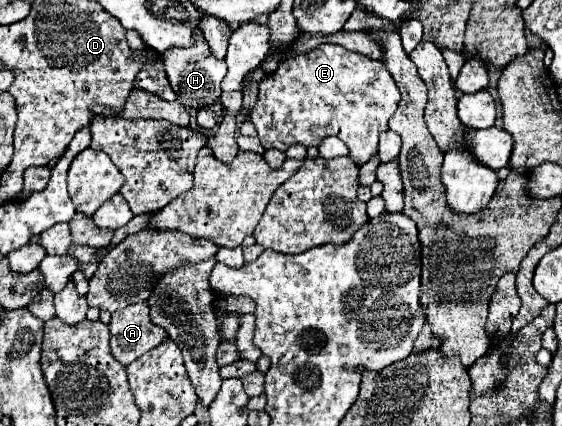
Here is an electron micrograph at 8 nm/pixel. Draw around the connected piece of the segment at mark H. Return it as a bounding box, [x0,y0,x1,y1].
[163,30,227,110]

